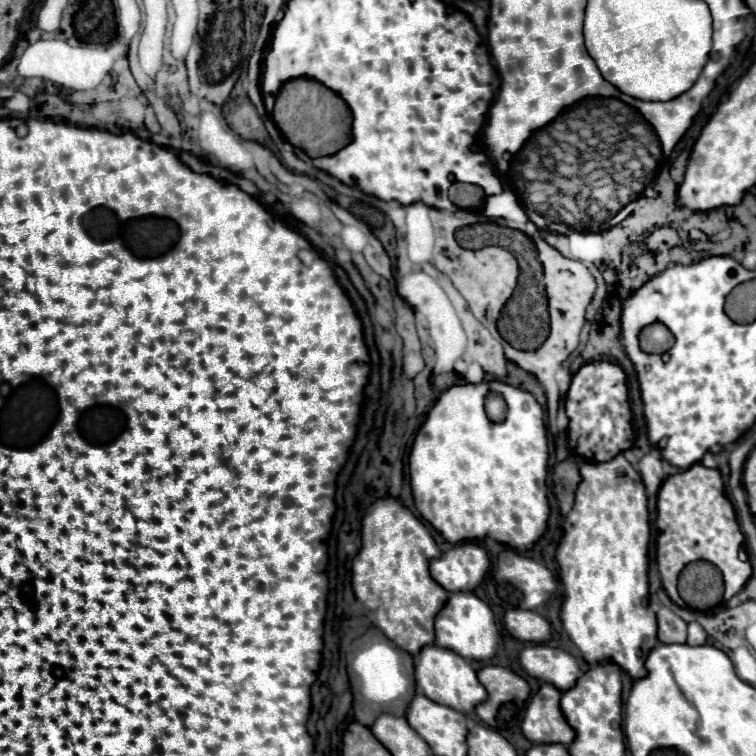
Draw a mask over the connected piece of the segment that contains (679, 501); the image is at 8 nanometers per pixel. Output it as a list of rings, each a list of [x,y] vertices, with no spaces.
[[[694,464],[684,472],[668,476],[658,492],[658,570],[668,596],[684,606],[676,592],[680,570],[694,560],[706,560],[716,564],[724,574],[724,600],[728,602],[738,594],[752,574],[750,562],[744,556],[744,536],[738,528],[732,502],[724,494],[724,482],[718,470]]]

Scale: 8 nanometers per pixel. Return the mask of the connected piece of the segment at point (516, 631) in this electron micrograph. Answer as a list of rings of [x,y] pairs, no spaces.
[[[514,608],[504,616],[506,630],[524,642],[548,642],[552,638],[550,624],[546,618],[532,610]]]

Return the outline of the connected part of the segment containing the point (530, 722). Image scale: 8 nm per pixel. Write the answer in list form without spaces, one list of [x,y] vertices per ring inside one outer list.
[[[542,684],[538,694],[530,698],[522,722],[522,732],[530,742],[558,742],[568,746],[576,738],[576,732],[568,726],[560,710],[560,696],[562,692],[558,688],[554,688],[552,684]]]

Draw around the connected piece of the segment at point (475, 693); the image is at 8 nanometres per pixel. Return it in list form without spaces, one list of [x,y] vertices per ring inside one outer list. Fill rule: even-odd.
[[[436,644],[424,646],[420,650],[420,654],[416,656],[416,686],[426,698],[430,698],[438,704],[450,706],[450,708],[464,712],[464,714],[472,714],[474,708],[488,698],[488,692],[480,684],[470,662],[464,660],[462,656],[458,656],[456,652],[444,650]]]

